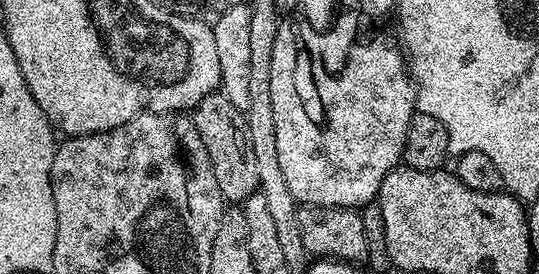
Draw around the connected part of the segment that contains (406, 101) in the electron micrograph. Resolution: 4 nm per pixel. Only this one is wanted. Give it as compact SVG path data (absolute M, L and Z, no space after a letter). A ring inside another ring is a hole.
M288 18L286 26L278 26L278 38L274 38L274 50L270 54L270 103L274 106L274 134L278 137L278 163L282 166L282 174L286 177L286 186L290 186L290 194L294 194L297 205L307 206L334 206L335 208L354 208L360 210L365 204L375 201L380 195L380 187L390 174L393 168L401 163L404 155L404 143L406 142L406 130L410 126L412 113L417 111L416 89L413 77L406 67L406 56L396 44L389 42L386 46L380 46L382 50L382 62L352 62L352 64L334 64L334 74L318 74L318 82L314 84L316 78L304 78L304 76L294 76L296 74L296 64L294 64L294 36L292 30L288 28Z

